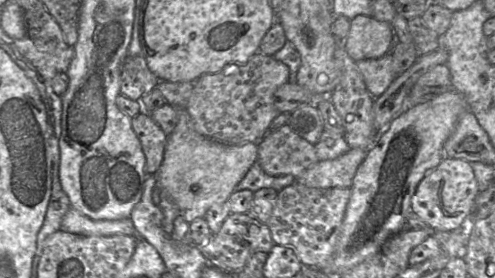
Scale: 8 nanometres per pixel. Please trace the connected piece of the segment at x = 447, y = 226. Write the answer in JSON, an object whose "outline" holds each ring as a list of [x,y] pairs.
{"outline":[[[444,157],[417,185],[411,200],[412,211],[431,229],[452,232],[461,228],[471,215],[478,193],[471,164],[464,159]]]}

